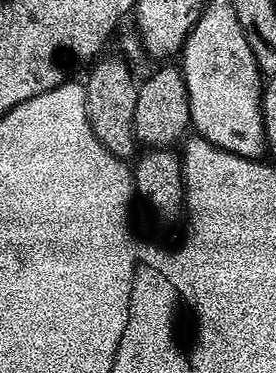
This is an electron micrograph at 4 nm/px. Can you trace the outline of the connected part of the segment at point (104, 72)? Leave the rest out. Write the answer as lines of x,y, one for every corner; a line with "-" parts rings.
102,56
89,67
91,68
90,75
84,78
86,111
88,124
92,124
92,132
96,132
96,140
100,140
100,144
104,144
104,148
108,148
108,152
112,152
117,158
130,160
136,154
134,117
136,116
139,79
134,78
129,64
125,62
127,59
122,58

